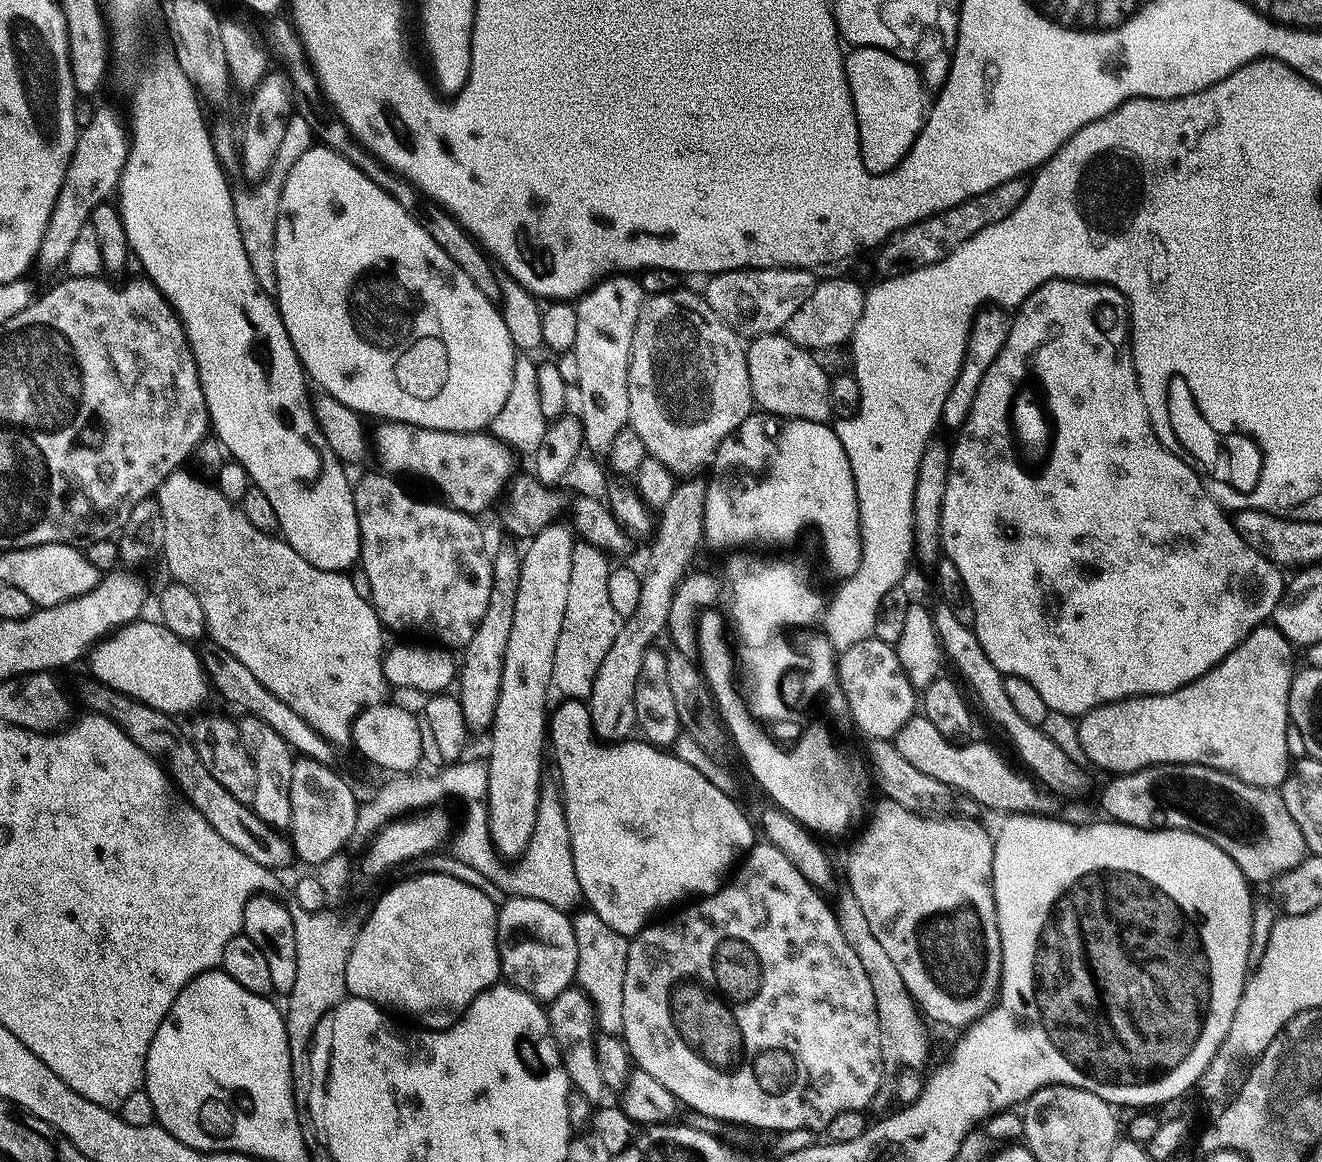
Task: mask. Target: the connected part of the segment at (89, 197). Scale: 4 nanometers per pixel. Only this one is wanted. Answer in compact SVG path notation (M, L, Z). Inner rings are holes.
M97 107L94 123L80 129L74 158L66 170L66 182L62 182L54 214L50 214L46 238L42 238L38 257L41 265L44 263L48 268L67 265L70 249L78 243L78 234L91 225L93 210L119 193L120 179L128 161L129 143L130 128L125 117L123 120L112 108Z

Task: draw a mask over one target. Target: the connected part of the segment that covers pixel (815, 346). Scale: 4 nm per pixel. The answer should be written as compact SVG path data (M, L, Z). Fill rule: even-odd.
M836 278L826 282L821 281L811 296L810 301L798 310L788 324L786 334L799 348L811 352L828 350L844 343L849 343L853 333L856 332L858 322L861 321L865 312L865 298L867 296L856 281Z

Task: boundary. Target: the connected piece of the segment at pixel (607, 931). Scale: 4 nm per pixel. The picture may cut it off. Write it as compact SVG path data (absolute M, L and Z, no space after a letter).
M591 910L575 913L572 925L574 938L578 940L578 970L576 978L596 1007L596 1022L605 1036L624 1034L624 1007L626 1006L626 966L630 954L629 937L618 934L611 926L606 926L602 918Z

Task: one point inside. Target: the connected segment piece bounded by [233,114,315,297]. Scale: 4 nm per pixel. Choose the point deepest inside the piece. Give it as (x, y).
(257, 211)

